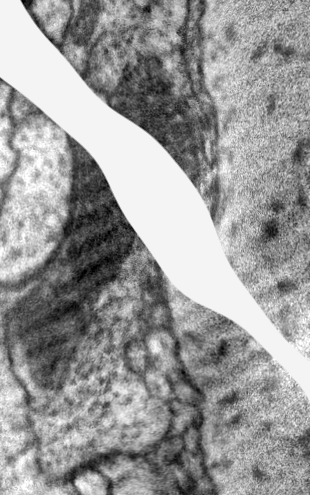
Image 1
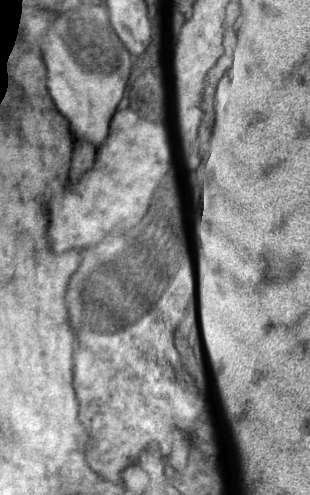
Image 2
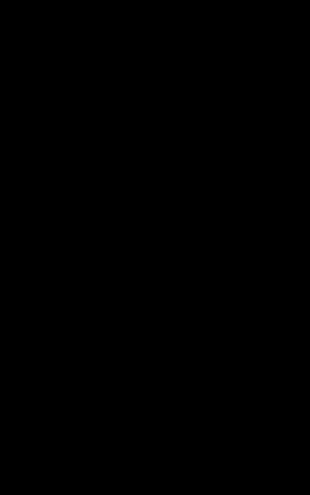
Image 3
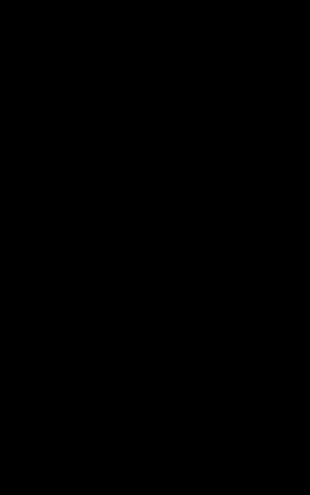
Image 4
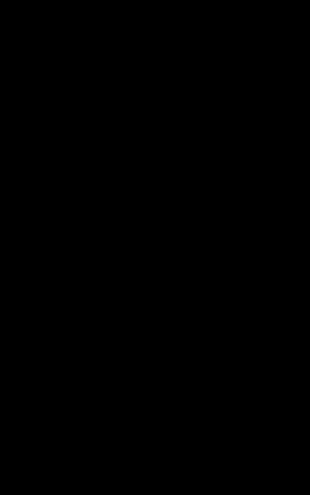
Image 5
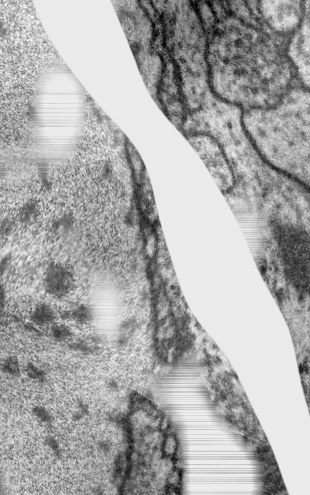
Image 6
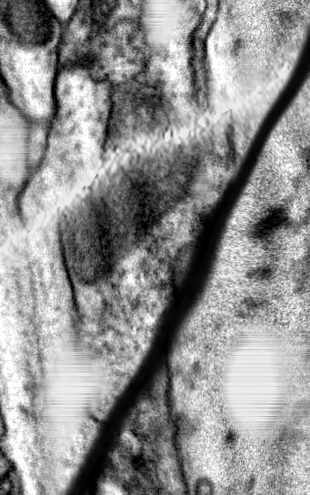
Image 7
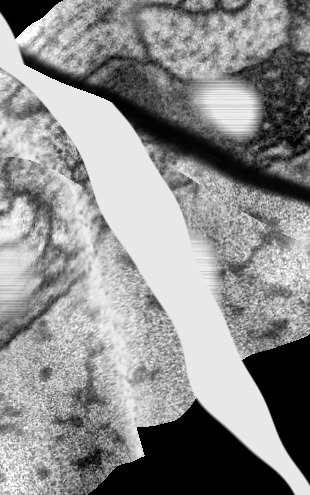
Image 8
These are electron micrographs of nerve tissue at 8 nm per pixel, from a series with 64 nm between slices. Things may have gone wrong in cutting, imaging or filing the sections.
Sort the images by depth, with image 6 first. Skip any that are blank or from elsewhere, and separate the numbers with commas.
6, 2, 7, 8, 1

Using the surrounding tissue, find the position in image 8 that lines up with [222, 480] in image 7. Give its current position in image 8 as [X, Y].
[3, 383]

